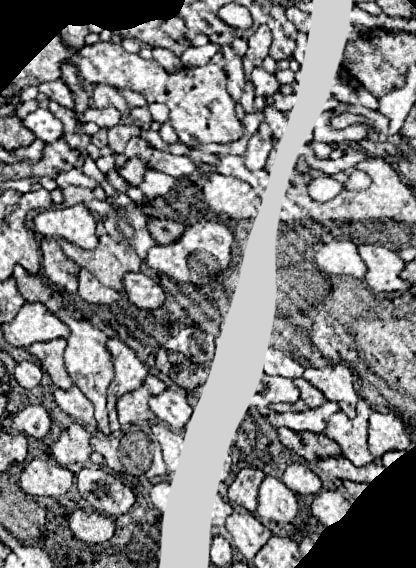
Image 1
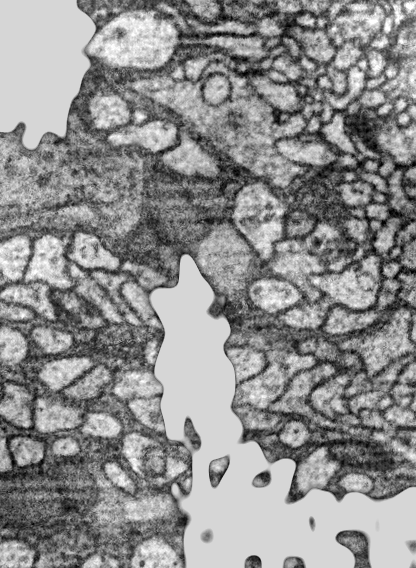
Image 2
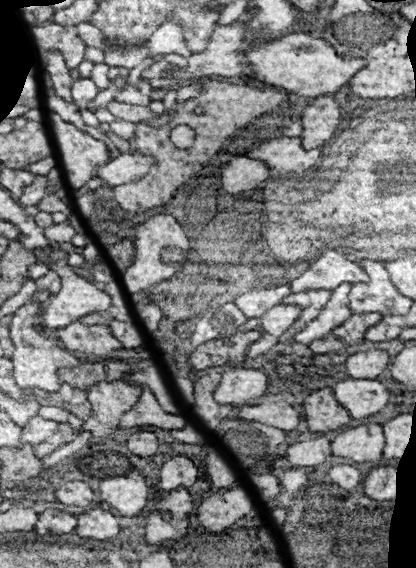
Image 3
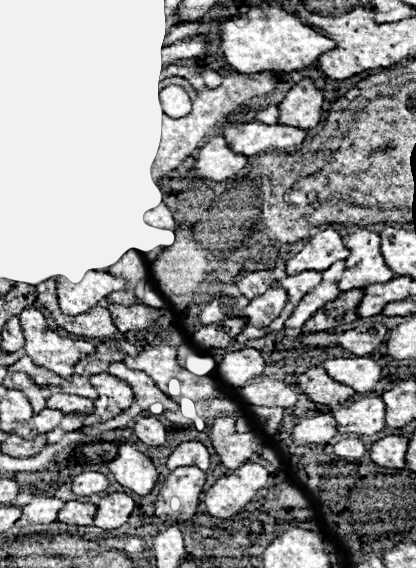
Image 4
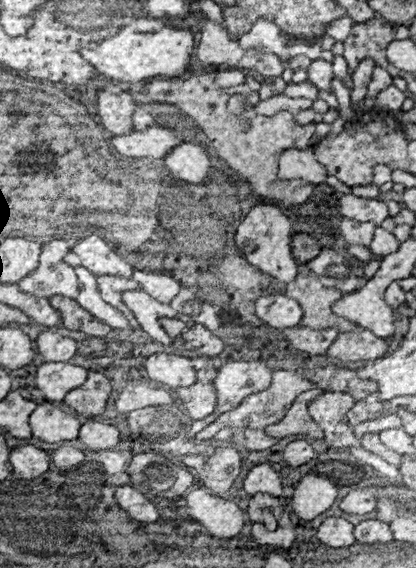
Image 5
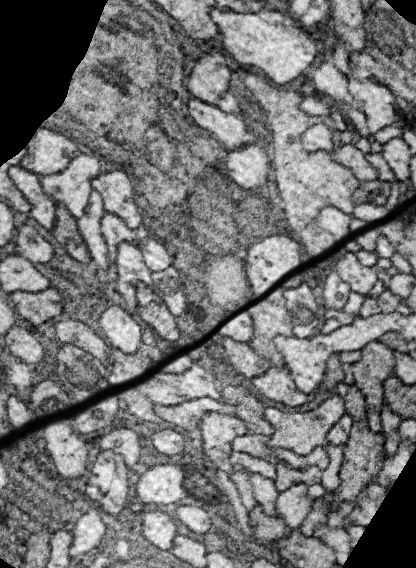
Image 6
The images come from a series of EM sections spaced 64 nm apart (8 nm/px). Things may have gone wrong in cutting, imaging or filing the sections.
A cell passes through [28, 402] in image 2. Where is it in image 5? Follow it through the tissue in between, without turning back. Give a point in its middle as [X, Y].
[11, 415]

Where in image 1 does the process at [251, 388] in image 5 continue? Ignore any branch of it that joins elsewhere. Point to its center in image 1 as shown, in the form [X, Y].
[130, 373]

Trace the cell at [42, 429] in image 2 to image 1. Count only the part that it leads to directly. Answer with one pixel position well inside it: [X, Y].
[249, 536]

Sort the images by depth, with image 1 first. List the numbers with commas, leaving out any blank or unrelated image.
1, 3, 5, 6, 4, 2

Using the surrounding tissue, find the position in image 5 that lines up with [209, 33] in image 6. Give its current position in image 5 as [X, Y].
[96, 76]

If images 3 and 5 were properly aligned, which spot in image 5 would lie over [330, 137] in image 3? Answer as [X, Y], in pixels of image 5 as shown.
[101, 119]

